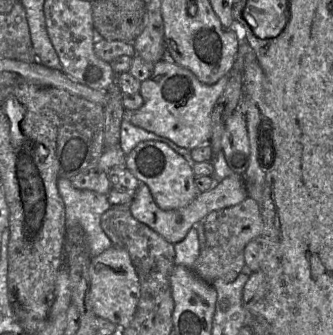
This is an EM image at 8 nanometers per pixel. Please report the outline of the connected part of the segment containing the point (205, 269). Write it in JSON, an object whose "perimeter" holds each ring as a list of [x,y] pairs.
{"perimeter":[[[247,197],[243,202],[221,210],[213,211],[202,221],[205,233],[205,245],[195,261],[192,271],[208,284],[215,280],[233,282],[245,265],[244,251],[247,244],[259,238],[263,231],[263,222],[259,204]]]}

